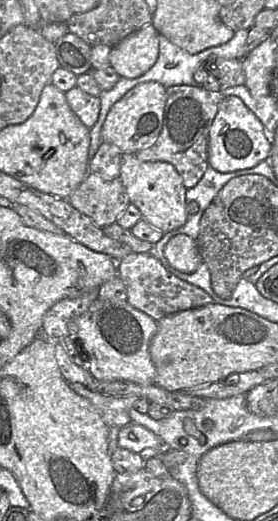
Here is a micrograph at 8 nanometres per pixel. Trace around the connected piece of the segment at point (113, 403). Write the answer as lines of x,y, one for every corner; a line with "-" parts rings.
69,383
70,388
78,395
88,399
99,411
109,432
109,452
119,447
118,433
122,427
131,422
129,410
137,400
136,396
110,396
90,390
81,383

